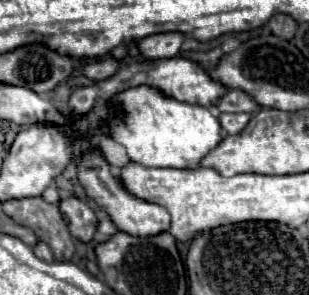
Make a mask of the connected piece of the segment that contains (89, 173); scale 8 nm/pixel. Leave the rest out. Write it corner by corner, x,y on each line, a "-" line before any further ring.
88,152
88,156
80,158
78,160
78,178
80,178
82,186
86,188
88,196
94,198
96,204
110,214
110,218
112,218
112,222
116,224
118,230
122,230
122,232
126,232
130,236
140,236
140,238
158,236
160,232
168,232
170,230
172,220
170,220
168,210
158,206
158,204
150,204
150,202
138,200
132,194
128,194
122,188
120,180
110,174
108,162
102,156
94,156
94,152

